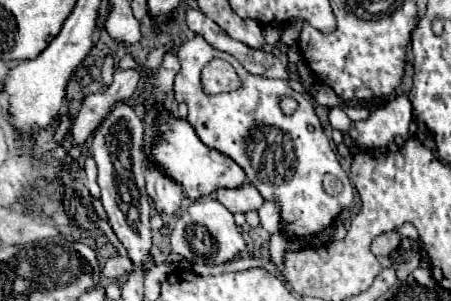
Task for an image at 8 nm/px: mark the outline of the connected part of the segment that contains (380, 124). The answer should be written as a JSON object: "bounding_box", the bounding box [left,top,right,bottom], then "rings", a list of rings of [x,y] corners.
{"bounding_box":[349,94,411,150],"rings":[[[399,94],[385,106],[371,110],[367,120],[353,122],[349,134],[361,148],[385,150],[385,146],[393,142],[395,134],[405,136],[409,132],[409,122],[411,122],[411,102],[407,94]]]}

